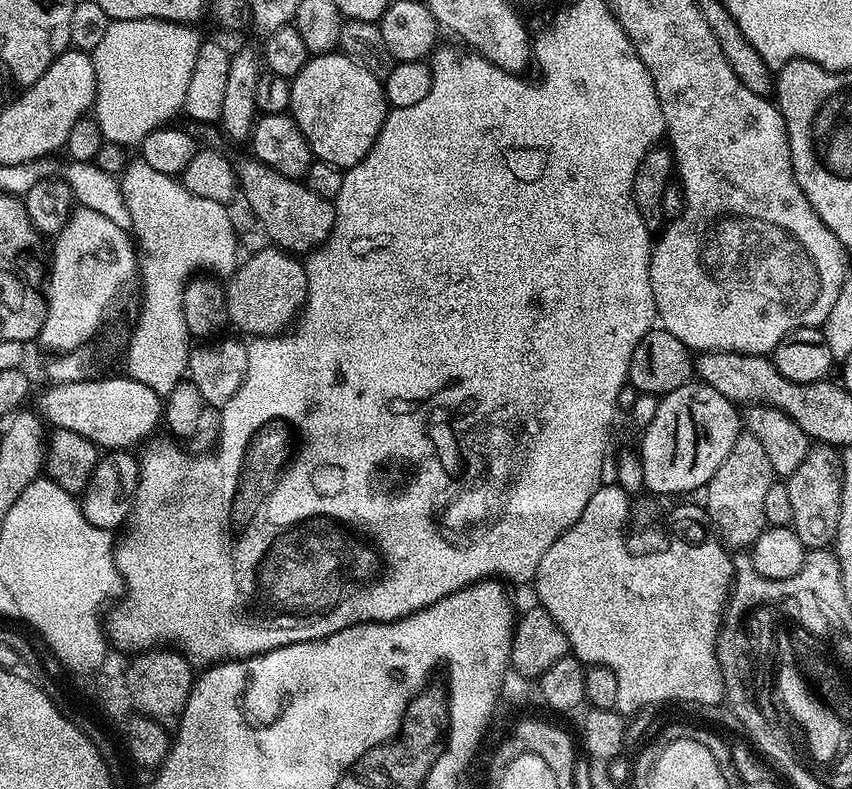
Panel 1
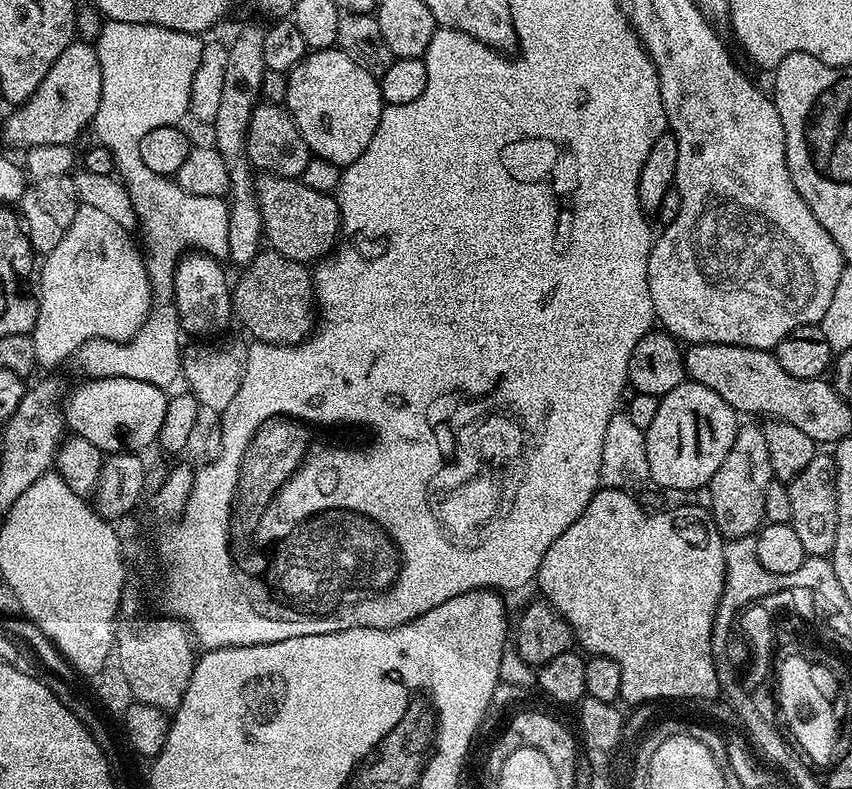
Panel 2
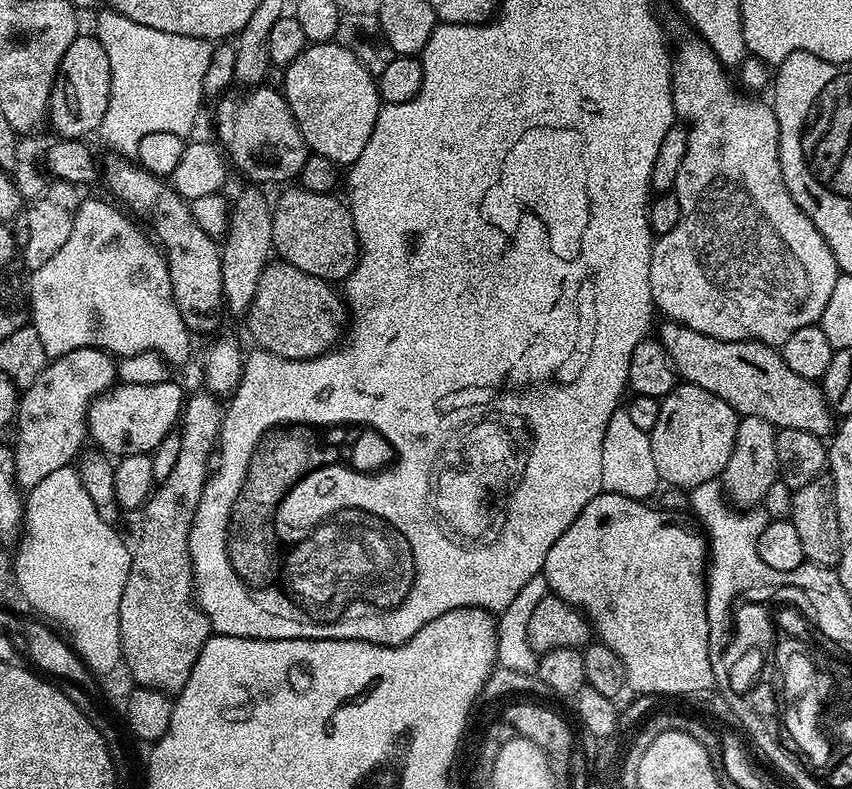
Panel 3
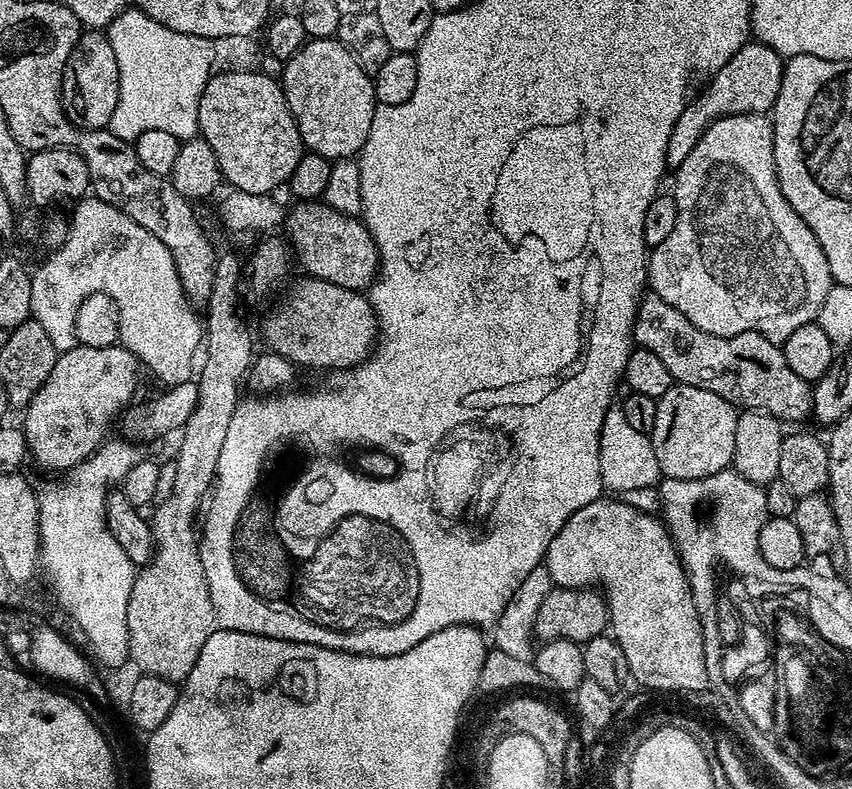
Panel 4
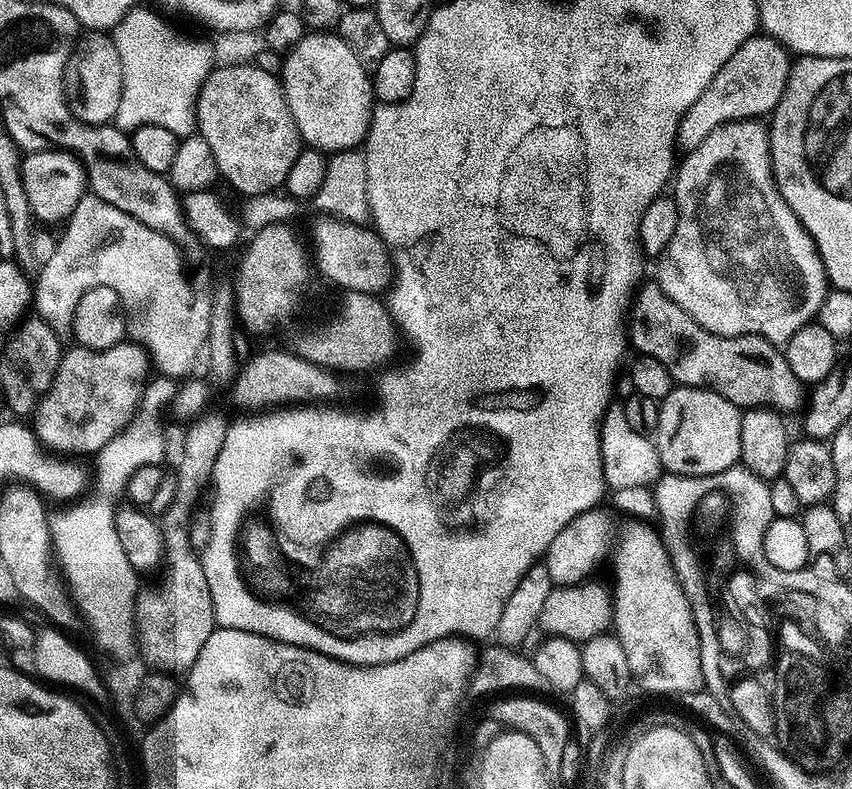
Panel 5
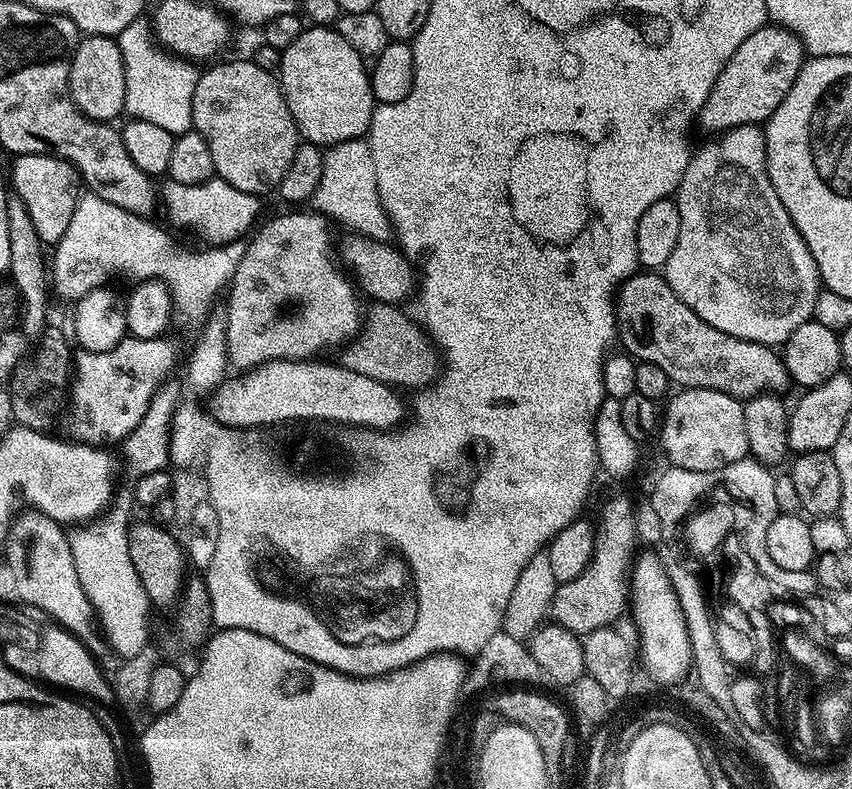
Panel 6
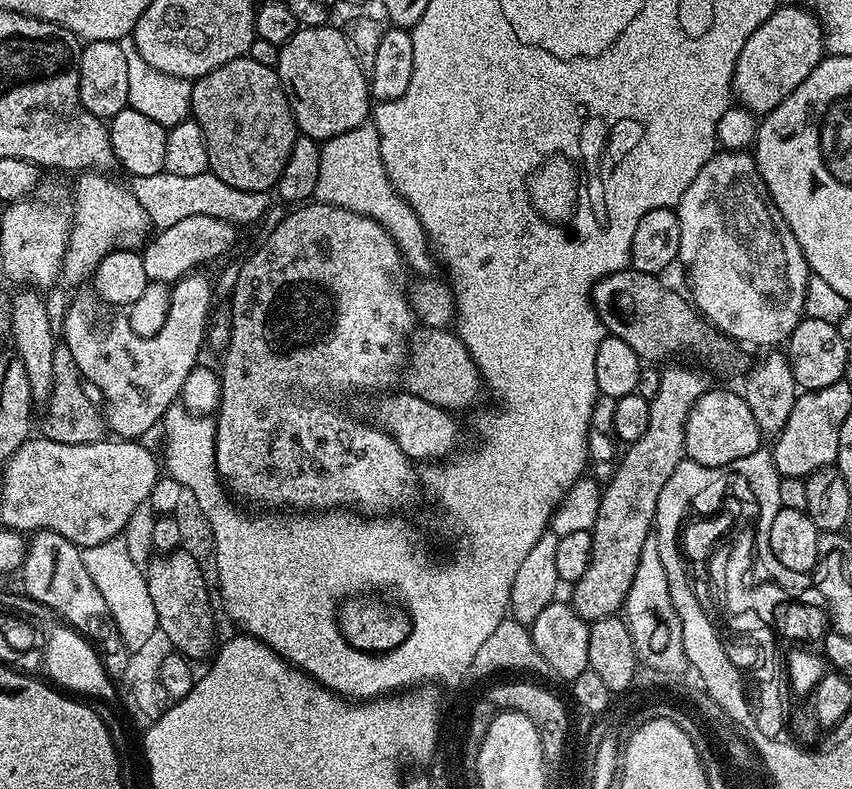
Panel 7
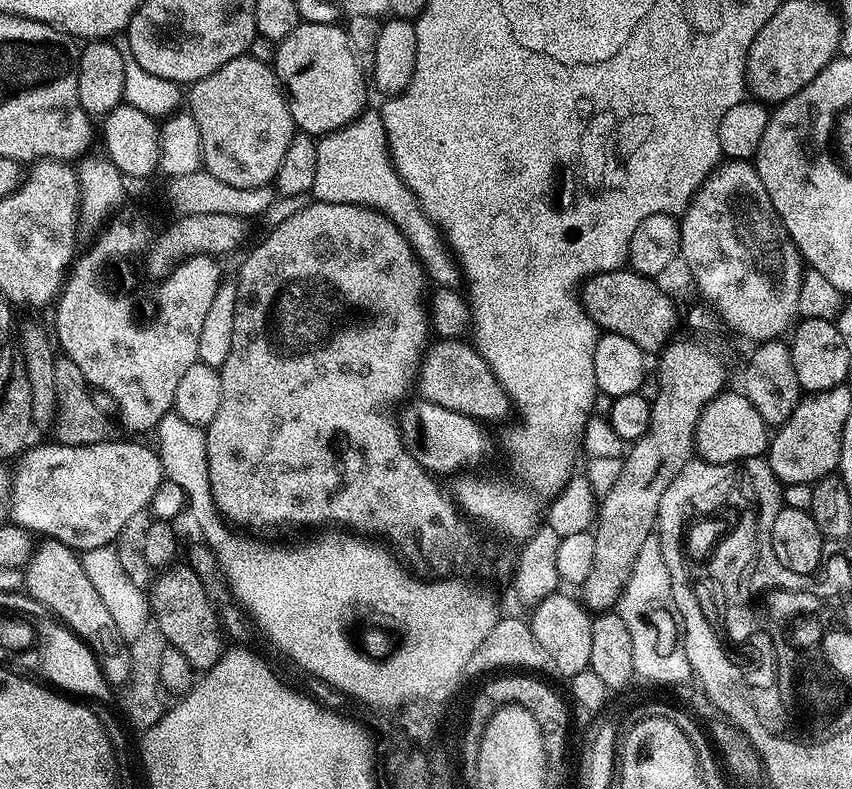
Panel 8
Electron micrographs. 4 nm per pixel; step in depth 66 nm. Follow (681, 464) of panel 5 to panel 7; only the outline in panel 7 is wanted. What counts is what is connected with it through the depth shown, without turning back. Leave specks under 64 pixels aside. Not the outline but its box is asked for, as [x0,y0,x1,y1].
[684,390,762,469]

